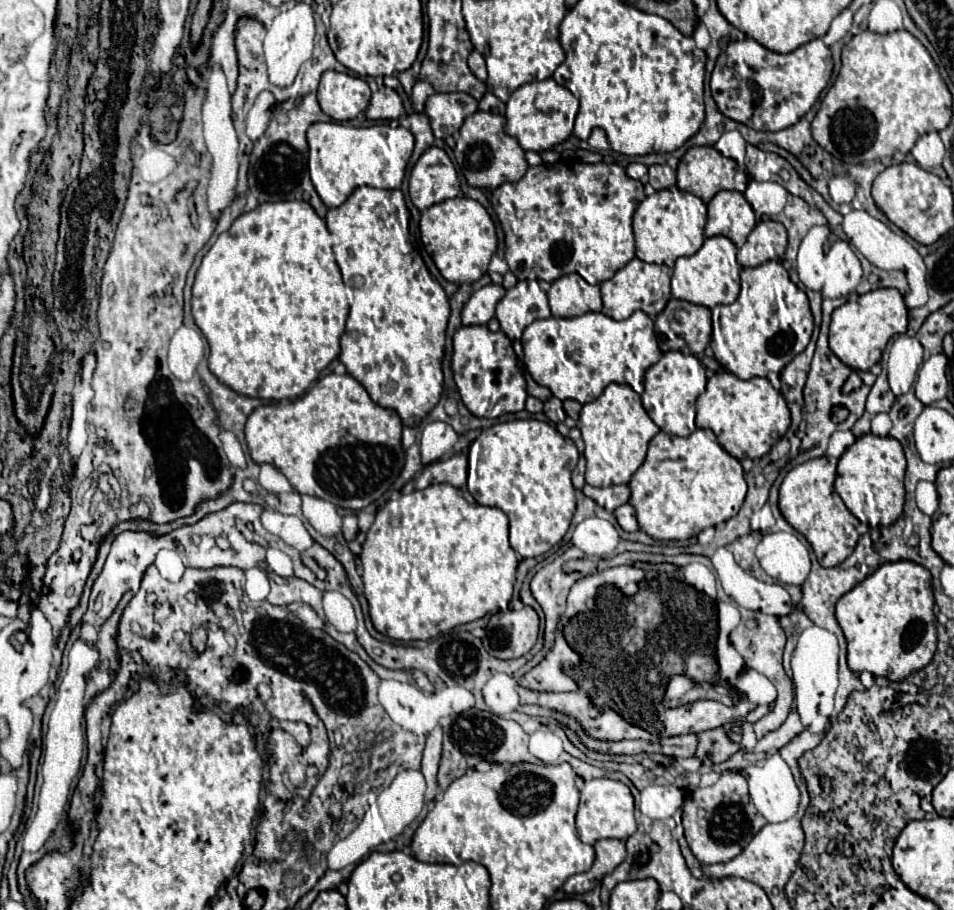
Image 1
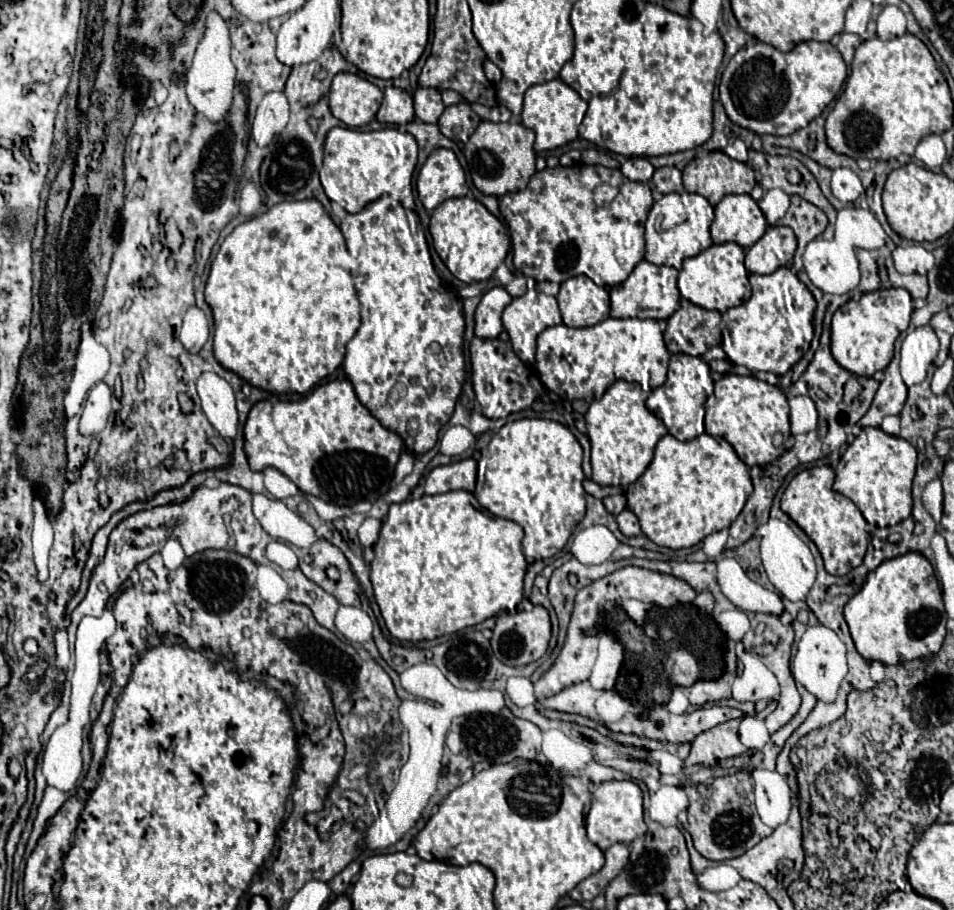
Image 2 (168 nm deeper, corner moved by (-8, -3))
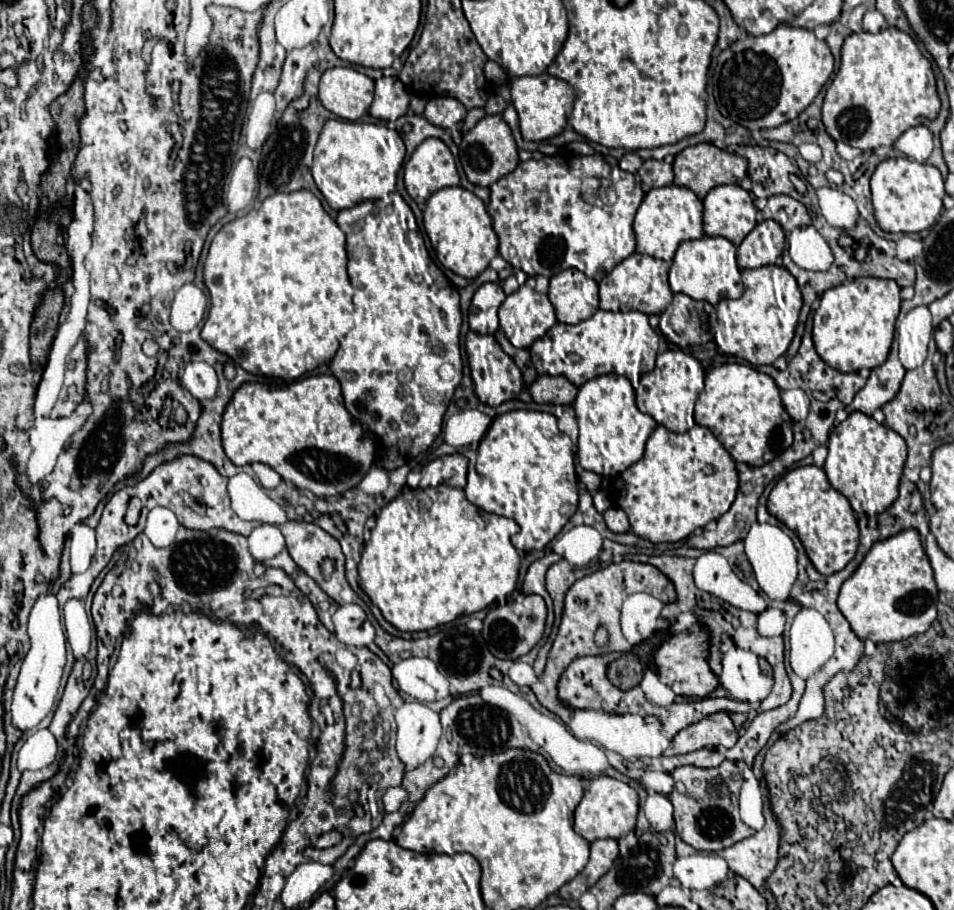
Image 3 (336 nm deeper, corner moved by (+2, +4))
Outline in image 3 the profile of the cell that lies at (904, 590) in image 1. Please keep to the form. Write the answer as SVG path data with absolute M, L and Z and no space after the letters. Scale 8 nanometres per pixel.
M906 529L884 541L876 541L868 551L866 559L862 561L862 565L856 569L856 573L842 585L838 597L838 607L842 615L848 619L854 633L860 639L872 639L874 643L902 641L912 635L924 633L936 619L936 603L938 603L938 587L934 583L934 573L922 547L920 533L916 529Z

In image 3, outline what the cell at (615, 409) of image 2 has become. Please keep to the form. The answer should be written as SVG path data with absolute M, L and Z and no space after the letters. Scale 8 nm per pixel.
M602 375L586 381L574 401L574 411L580 427L578 463L598 475L618 475L634 465L644 455L644 445L656 429L656 421L638 411L634 403L634 387L626 377Z

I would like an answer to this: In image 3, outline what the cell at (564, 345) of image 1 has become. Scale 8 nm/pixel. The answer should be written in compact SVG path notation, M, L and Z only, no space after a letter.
M598 309L590 319L576 325L556 323L546 337L530 347L530 355L538 375L562 375L576 387L608 373L624 375L636 383L644 373L654 369L658 345L660 337L654 333L644 313L612 313Z

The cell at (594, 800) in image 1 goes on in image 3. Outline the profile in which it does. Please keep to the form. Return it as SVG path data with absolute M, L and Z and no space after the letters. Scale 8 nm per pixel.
M600 775L586 783L584 797L574 811L574 831L582 835L586 841L620 839L626 833L630 833L630 829L634 829L636 815L638 815L638 793L618 779Z

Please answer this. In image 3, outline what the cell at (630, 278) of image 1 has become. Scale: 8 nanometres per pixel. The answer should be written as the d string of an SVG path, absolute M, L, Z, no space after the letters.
M634 253L622 263L618 263L600 281L600 309L604 311L640 311L646 315L660 315L662 309L672 301L672 289L668 285L668 272L671 263L654 259L648 255Z

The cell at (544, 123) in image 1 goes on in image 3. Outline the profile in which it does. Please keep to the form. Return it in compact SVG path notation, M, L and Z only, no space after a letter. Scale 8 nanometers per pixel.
M548 73L536 75L536 77L516 77L510 83L510 97L512 105L518 111L520 119L520 131L524 141L544 141L550 139L566 127L566 121L572 113L572 103L574 103L574 89L566 85L566 81L552 77Z

